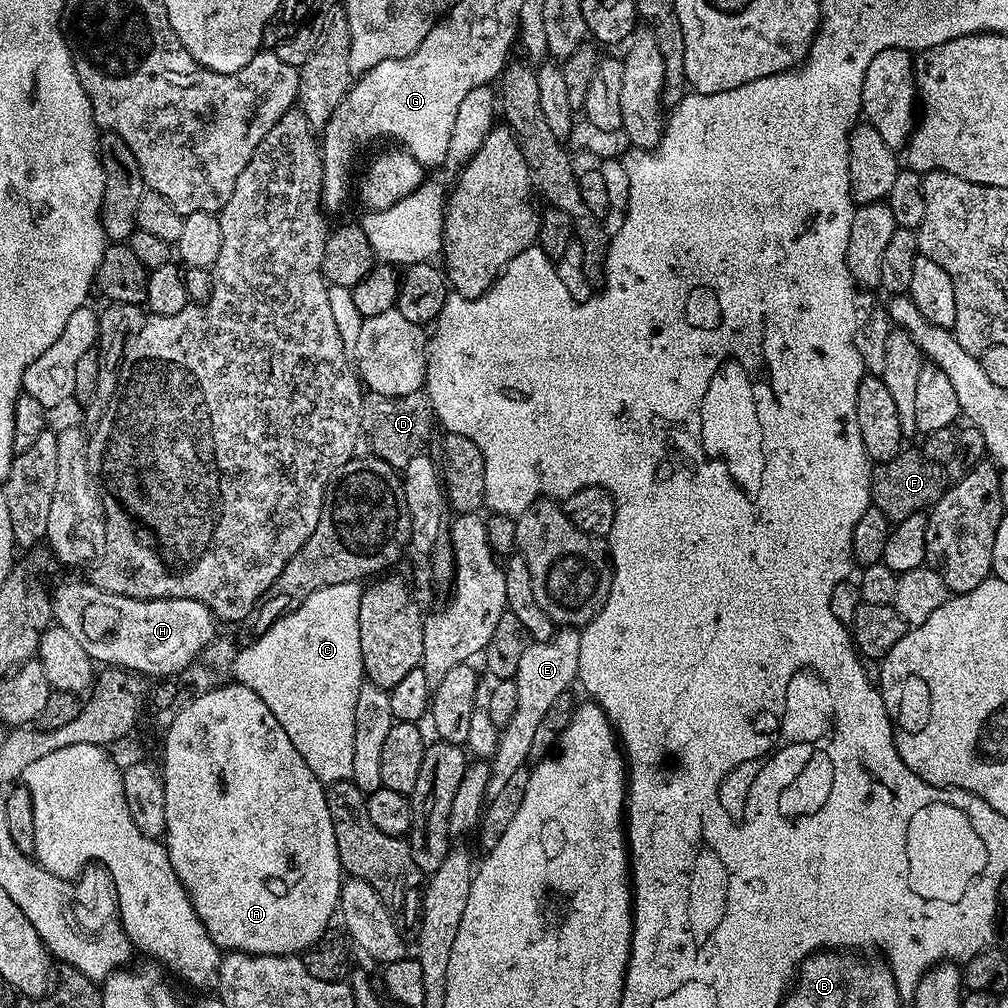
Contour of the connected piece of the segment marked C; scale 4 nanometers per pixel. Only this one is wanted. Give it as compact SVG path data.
M357 581L318 589L255 640L245 643L230 665L235 683L245 684L270 706L270 714L278 718L290 742L294 742L294 750L302 754L306 766L326 786L351 780L354 774L354 702L358 702L358 690L366 682L362 642L358 638L361 591Z

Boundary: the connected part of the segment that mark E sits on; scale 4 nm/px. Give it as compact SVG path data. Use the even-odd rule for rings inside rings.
M564 626L546 642L529 643L527 650L522 653L514 677L518 686L518 706L510 717L510 722L506 722L506 726L500 729L496 753L490 758L492 773L488 782L489 797L497 796L502 786L506 786L510 774L529 763L530 745L534 742L534 734L538 731L542 718L546 718L550 706L554 706L554 702L558 702L558 698L569 691L568 687L577 683L580 640L581 633L575 627Z

